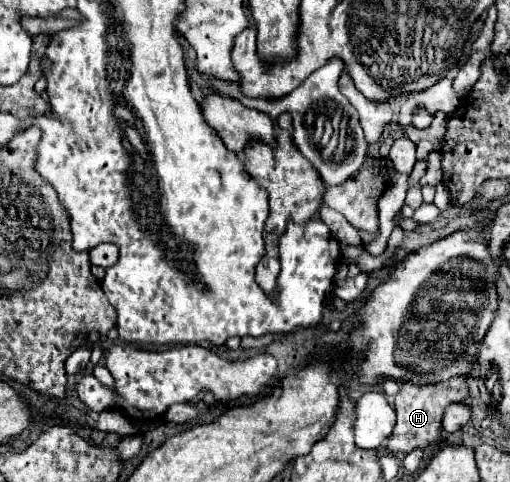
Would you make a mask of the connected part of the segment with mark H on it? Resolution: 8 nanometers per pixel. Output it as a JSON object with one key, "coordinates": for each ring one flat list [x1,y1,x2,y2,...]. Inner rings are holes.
{"coordinates":[[450,378,448,382,440,384,428,384,428,386,416,386,416,384,400,384,400,392,394,398,396,404,396,426,392,436,388,438,388,450,392,454,402,452,408,454,414,448,428,448,438,440,440,426,442,426,442,414,444,408,452,402,460,402,468,396,466,378]]}

